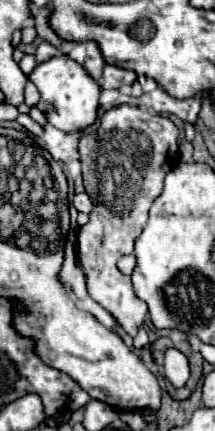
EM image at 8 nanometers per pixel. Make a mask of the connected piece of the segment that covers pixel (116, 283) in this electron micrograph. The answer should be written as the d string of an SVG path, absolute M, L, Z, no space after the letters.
M123 104L123 106L111 108L103 114L101 126L97 128L97 132L85 134L81 138L79 154L81 154L81 166L83 166L85 192L93 200L93 210L89 212L89 222L85 226L81 226L79 236L77 236L77 254L79 254L79 262L83 266L83 272L87 276L87 290L97 304L101 304L105 310L109 310L113 314L113 318L125 328L125 332L129 336L135 336L147 316L147 306L143 300L137 298L131 278L121 274L115 264L121 256L133 252L133 244L147 224L147 214L149 214L151 202L163 192L165 174L179 164L179 130L167 116L151 114L145 108Z

